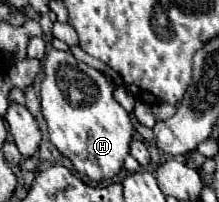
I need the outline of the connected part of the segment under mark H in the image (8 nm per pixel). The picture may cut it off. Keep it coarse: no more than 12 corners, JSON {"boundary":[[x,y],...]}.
{"boundary":[[51,49],[41,113],[81,175],[115,177],[133,123],[111,79]]}

